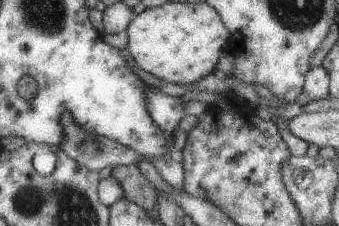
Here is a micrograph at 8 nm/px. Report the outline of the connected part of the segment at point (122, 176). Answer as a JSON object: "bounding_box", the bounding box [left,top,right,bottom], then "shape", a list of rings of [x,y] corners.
{"bounding_box":[111,164,158,210],"shape":[[[136,164],[118,165],[112,170],[111,177],[123,188],[124,197],[138,204],[144,210],[154,210],[158,207],[156,188],[144,178],[144,174]]]}

